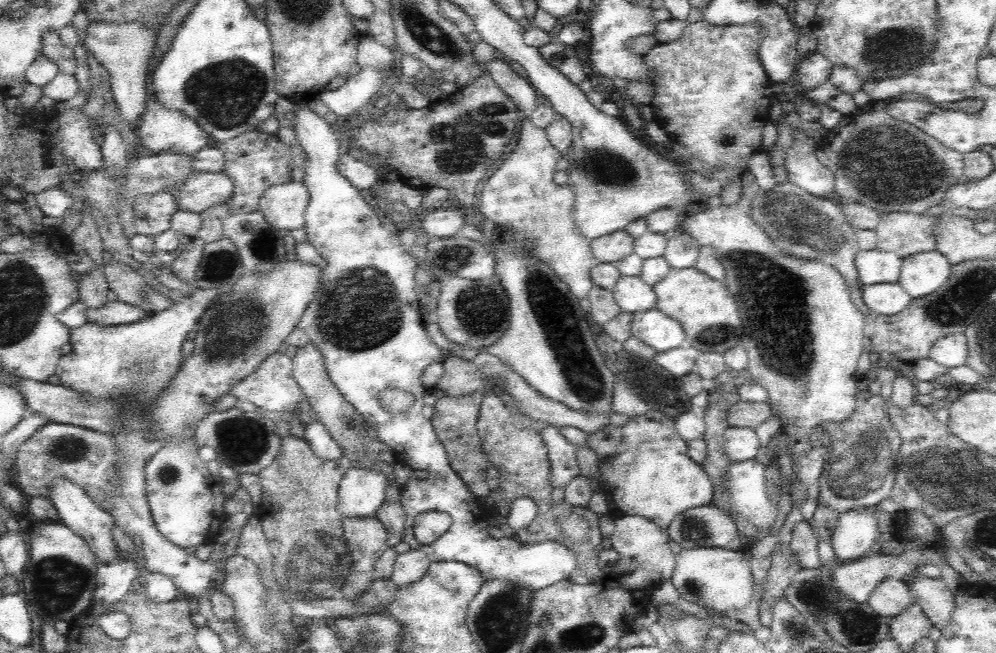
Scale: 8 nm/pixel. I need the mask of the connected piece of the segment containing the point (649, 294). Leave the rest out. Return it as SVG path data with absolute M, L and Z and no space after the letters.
M620 276L611 291L622 311L639 313L655 308L657 296L653 286L639 276Z

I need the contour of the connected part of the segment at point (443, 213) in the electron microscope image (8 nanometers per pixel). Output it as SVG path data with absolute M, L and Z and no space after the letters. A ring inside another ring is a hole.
M438 206L438 210L434 212L425 212L428 214L422 224L418 222L422 228L426 231L426 234L432 235L433 237L446 238L449 236L454 236L460 230L462 230L465 225L464 214L456 208L452 210L444 210Z

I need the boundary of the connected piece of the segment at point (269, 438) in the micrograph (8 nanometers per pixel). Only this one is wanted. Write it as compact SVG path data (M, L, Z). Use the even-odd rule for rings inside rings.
M232 407L226 411L210 410L198 422L194 430L194 443L200 447L209 446L216 450L217 461L232 467L236 473L250 472L258 475L268 467L282 450L281 438L275 429L275 422L256 412L242 412Z

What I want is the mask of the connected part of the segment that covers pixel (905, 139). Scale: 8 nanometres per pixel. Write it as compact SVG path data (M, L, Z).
M870 100L852 114L843 116L840 123L816 143L816 156L832 171L835 194L841 205L854 201L876 208L880 213L924 214L932 206L942 204L947 190L958 184L963 174L963 154L944 146L916 126L890 117L884 108L886 100Z

